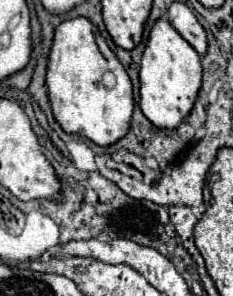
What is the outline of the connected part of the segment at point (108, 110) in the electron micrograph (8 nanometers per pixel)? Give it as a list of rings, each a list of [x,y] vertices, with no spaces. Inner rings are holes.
[[[75,17],[59,23],[53,33],[53,43],[47,59],[45,75],[49,105],[55,121],[65,133],[79,133],[93,143],[105,147],[119,141],[129,131],[129,121],[133,113],[133,85],[113,55],[99,51],[95,39],[95,25],[85,17]],[[111,73],[111,85],[105,83],[105,75]]]

